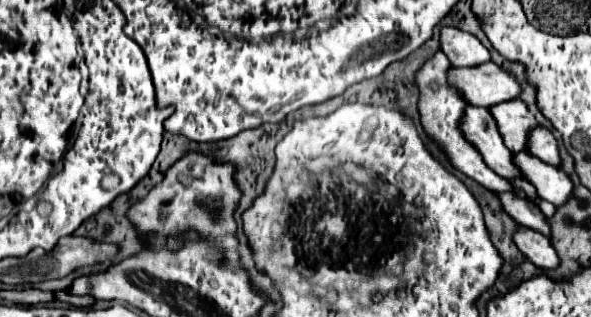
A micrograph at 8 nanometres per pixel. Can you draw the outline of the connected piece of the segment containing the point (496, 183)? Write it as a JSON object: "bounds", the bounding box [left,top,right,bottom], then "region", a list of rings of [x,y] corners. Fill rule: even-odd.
{"bounds":[417,52,525,198],"region":[[[437,52],[429,62],[425,62],[425,66],[417,72],[417,84],[421,88],[421,98],[419,98],[419,112],[421,112],[421,124],[427,130],[427,134],[437,140],[443,150],[449,154],[451,164],[461,170],[463,174],[471,176],[473,180],[477,180],[479,184],[483,184],[487,190],[501,194],[501,192],[511,192],[517,198],[525,196],[523,190],[511,186],[511,182],[507,178],[501,178],[499,174],[493,174],[493,170],[489,170],[489,166],[485,166],[485,160],[481,158],[481,152],[471,146],[471,142],[465,138],[463,130],[461,130],[461,122],[465,118],[465,108],[469,106],[469,102],[461,96],[461,92],[449,84],[449,76],[447,72],[451,70],[451,62],[443,52]]]}

